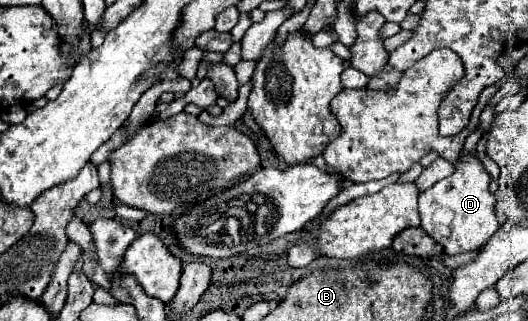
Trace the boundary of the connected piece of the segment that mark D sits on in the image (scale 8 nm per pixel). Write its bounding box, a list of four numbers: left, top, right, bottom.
[419,151,499,255]

